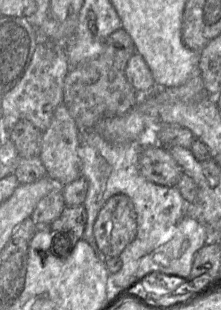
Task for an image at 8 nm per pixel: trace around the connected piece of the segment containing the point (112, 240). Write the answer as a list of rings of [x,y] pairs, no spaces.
[[[125,194],[112,196],[95,220],[94,237],[98,249],[108,258],[119,256],[137,234],[137,214]]]

